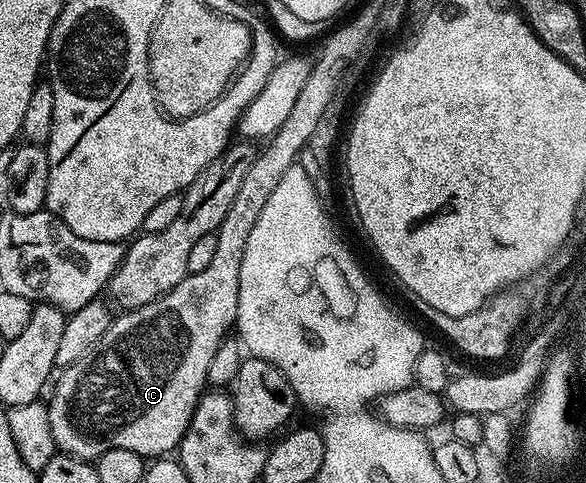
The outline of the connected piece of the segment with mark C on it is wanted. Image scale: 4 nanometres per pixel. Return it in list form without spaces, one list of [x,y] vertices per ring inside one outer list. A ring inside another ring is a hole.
[[[353,19],[342,25],[338,31],[330,30],[324,36],[325,44],[321,47],[321,56],[312,60],[313,68],[303,84],[303,90],[295,101],[287,121],[270,135],[262,151],[258,150],[251,161],[251,169],[243,173],[243,185],[239,185],[239,193],[235,193],[235,201],[231,201],[231,209],[227,209],[227,217],[223,217],[221,226],[217,228],[217,248],[211,265],[194,275],[186,275],[175,289],[163,293],[155,301],[142,307],[135,307],[114,318],[108,329],[99,337],[99,341],[79,361],[64,368],[56,376],[52,384],[53,396],[47,399],[49,408],[51,435],[58,452],[74,455],[76,459],[96,461],[107,449],[131,449],[131,453],[139,453],[142,457],[165,457],[176,452],[181,439],[189,427],[191,417],[195,413],[197,403],[209,383],[211,361],[219,345],[234,330],[239,309],[239,269],[243,265],[243,249],[247,249],[247,237],[251,237],[251,229],[255,229],[255,221],[259,221],[259,213],[263,213],[263,205],[275,193],[275,185],[283,181],[283,173],[298,162],[297,159],[309,146],[311,133],[319,126],[327,105],[338,94],[337,86],[341,83],[341,74],[345,71],[349,59],[353,59],[365,47],[371,34],[371,23],[368,19]]]

